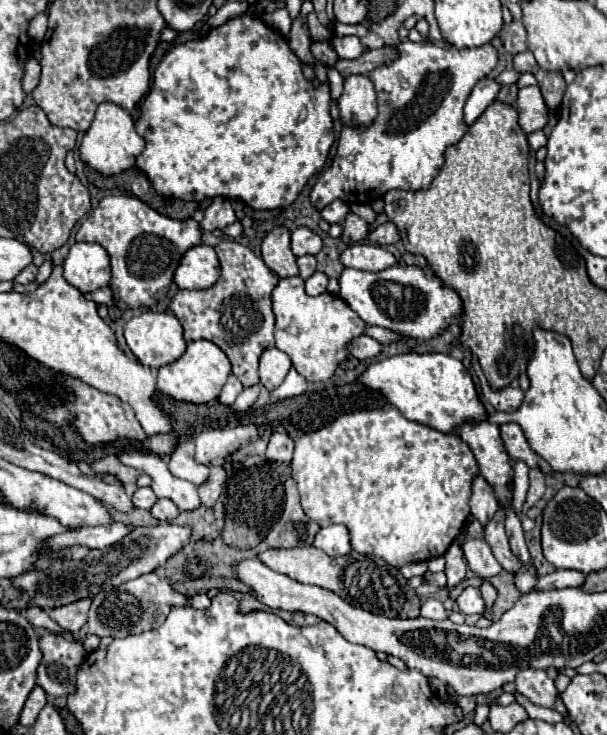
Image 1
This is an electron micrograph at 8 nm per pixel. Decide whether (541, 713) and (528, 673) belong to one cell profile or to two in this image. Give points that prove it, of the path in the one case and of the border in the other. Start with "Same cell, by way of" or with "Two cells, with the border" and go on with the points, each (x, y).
Two cells, with the border (516, 693), (522, 694), (523, 696), (525, 696), (525, 698), (527, 698), (527, 700), (529, 700), (529, 702), (532, 702), (537, 706), (553, 709)

